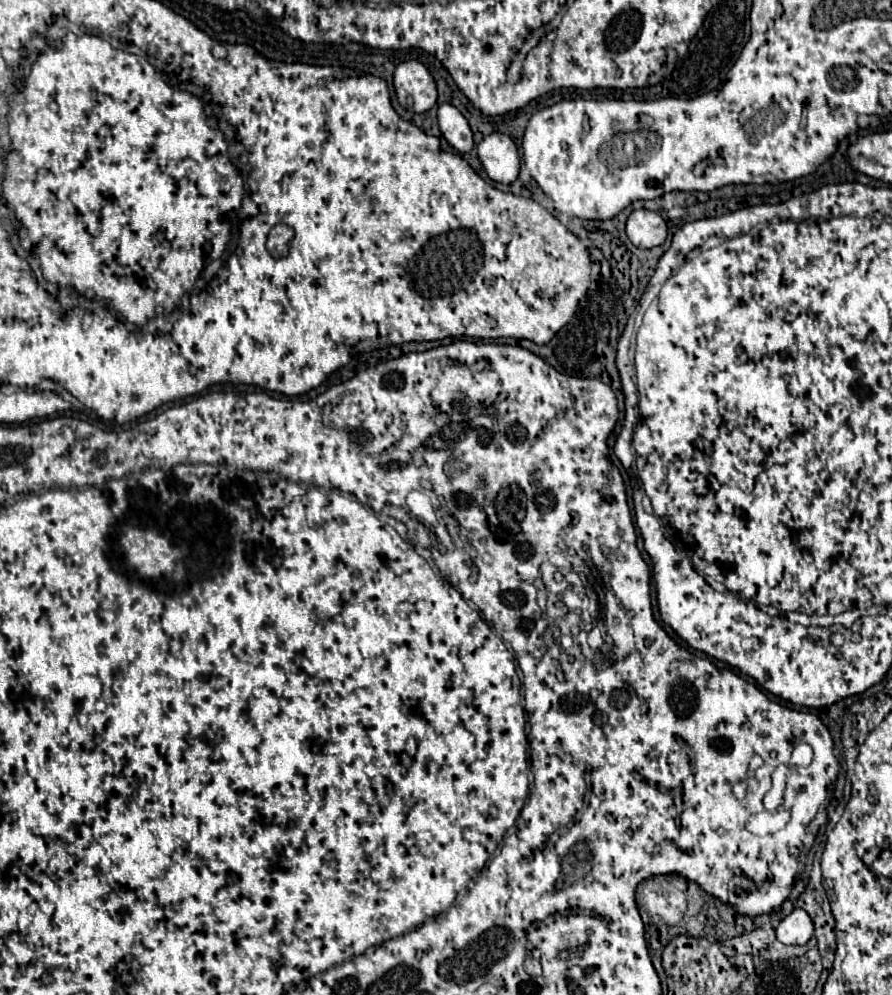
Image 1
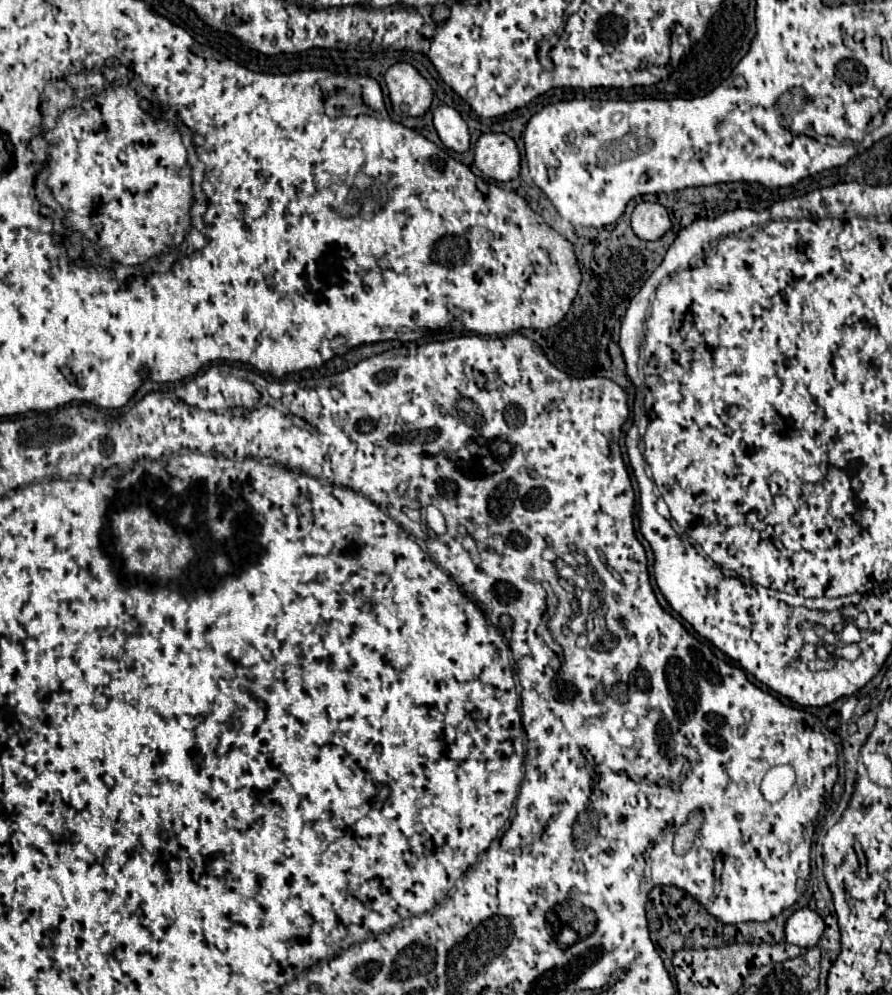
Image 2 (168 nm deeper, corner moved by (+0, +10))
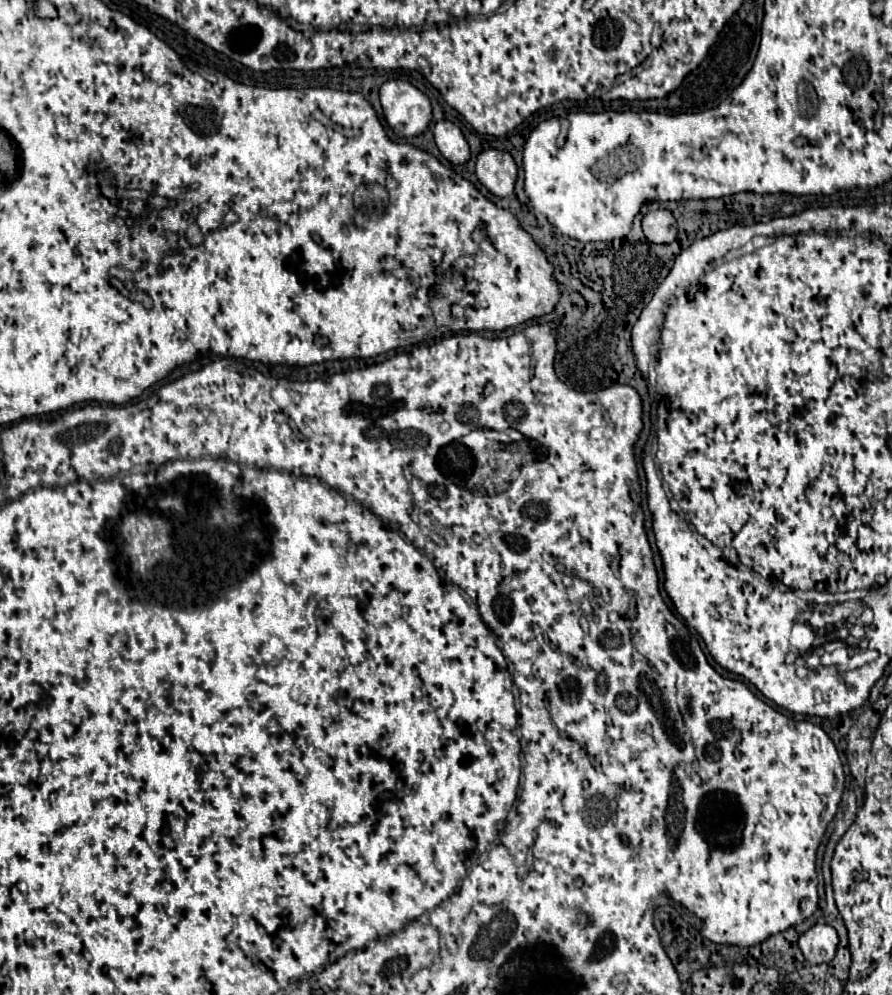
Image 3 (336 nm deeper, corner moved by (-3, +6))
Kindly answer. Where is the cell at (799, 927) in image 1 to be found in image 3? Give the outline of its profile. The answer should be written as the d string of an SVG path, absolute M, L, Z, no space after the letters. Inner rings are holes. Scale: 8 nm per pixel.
M826 923L814 925L798 941L798 945L800 945L800 949L802 949L802 953L810 965L830 963L836 955L838 943L840 941L838 941L836 929L832 925L826 925Z

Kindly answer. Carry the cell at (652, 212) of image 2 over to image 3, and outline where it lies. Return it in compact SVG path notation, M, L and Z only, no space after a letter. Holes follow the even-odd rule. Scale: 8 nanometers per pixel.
M666 209L646 213L642 219L642 229L650 243L672 243L678 233L676 219Z

